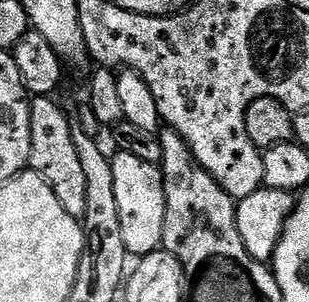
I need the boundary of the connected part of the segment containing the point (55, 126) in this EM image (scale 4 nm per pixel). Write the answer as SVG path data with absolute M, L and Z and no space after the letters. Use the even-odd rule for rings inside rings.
M36 96L30 100L30 162L29 167L40 173L44 182L52 186L52 194L60 198L60 206L68 214L82 217L88 206L88 189L84 182L84 169L76 154L76 142L72 138L72 120L57 104L57 99Z

